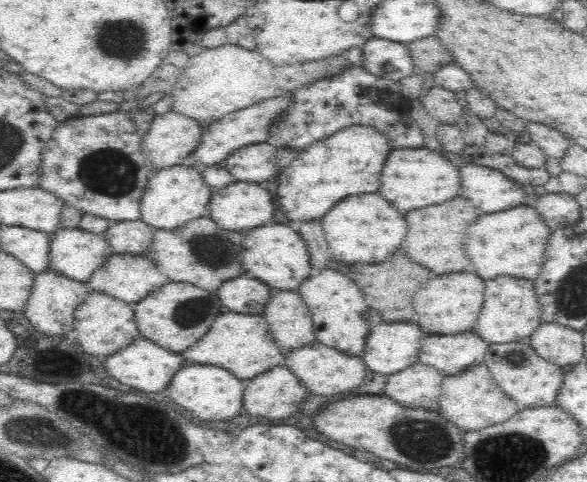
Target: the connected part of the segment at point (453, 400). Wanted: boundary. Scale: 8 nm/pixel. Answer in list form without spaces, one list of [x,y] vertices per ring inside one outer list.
[[[484,365],[469,368],[458,375],[446,376],[441,385],[442,397],[438,397],[437,411],[439,415],[450,421],[461,431],[478,431],[484,429],[488,425],[500,423],[496,419],[506,419],[506,413],[512,413],[514,409],[522,409],[522,407],[514,407],[512,401],[502,397],[503,391],[494,383],[492,375],[488,373],[488,369]]]

